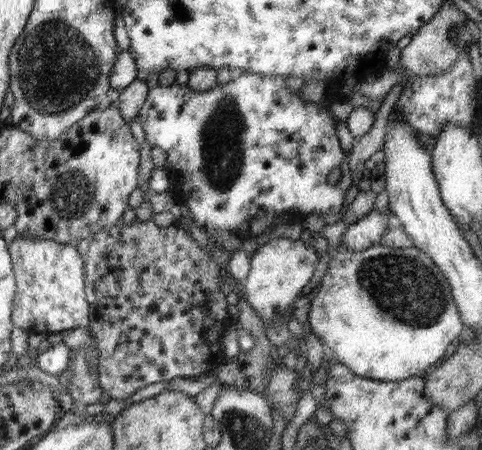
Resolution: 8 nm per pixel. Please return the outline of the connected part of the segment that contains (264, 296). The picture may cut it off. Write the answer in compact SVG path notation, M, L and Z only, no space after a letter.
M274 237L250 256L251 270L246 278L241 280L246 291L246 299L263 322L272 322L288 313L288 306L298 298L300 290L308 285L314 276L314 264L319 262L316 250L302 240Z

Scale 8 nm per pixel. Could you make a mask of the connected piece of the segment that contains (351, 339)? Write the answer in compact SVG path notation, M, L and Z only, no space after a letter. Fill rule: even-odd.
M381 243L368 248L363 252L350 253L348 249L338 250L330 262L328 272L321 279L318 292L313 296L312 308L308 313L310 328L325 347L330 347L336 355L338 363L344 364L348 369L356 373L357 376L368 377L378 381L398 381L412 377L420 377L428 368L432 368L436 362L441 362L448 344L457 340L464 330L464 323L460 318L460 313L453 300L450 284L446 275L437 268L432 258L428 254L421 252L415 247L410 248L385 248Z

